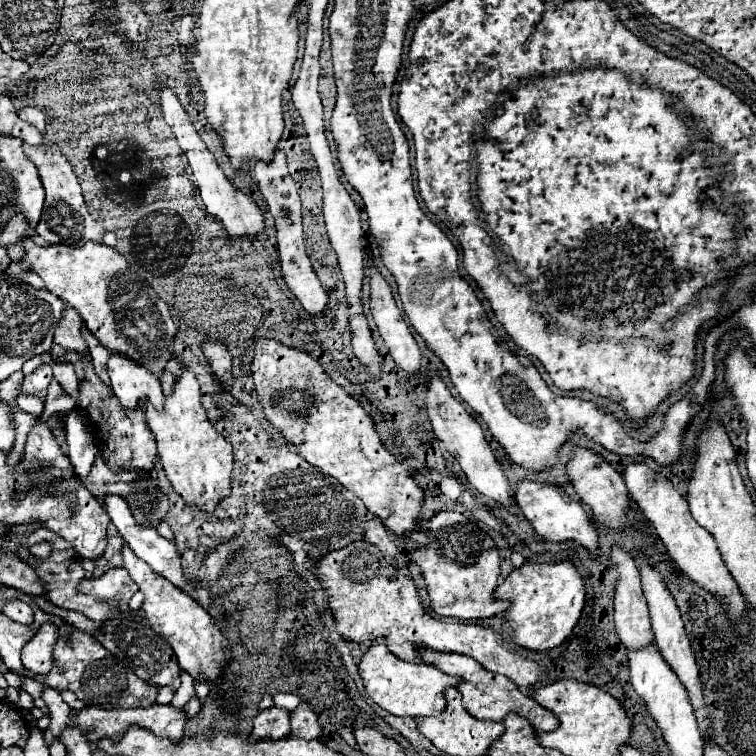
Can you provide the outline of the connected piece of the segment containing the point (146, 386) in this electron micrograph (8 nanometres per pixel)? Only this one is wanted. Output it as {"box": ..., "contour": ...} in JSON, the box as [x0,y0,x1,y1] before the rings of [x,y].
{"box":[107,353,165,409],"contour":[[[111,353],[107,371],[111,389],[115,391],[123,407],[137,407],[145,401],[153,403],[157,409],[163,407],[165,395],[161,391],[159,377],[141,363],[133,363],[133,359],[127,359],[127,355]]]}

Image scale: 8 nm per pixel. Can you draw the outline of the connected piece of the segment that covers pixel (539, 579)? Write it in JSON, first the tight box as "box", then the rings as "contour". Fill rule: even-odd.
{"box":[495,559,585,651],"contour":[[[563,559],[555,563],[523,563],[519,569],[511,571],[511,575],[495,589],[495,597],[511,601],[509,623],[513,629],[511,633],[513,643],[533,651],[547,651],[561,645],[577,625],[581,611],[585,607],[585,583],[571,559]]]}

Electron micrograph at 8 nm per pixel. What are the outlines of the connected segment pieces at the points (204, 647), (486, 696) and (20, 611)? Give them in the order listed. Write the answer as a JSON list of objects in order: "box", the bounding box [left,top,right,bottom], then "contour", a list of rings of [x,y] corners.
[{"box":[121,545,231,681],"contour":[[[123,545],[121,555],[123,555],[123,567],[129,571],[131,579],[139,585],[139,591],[145,595],[141,611],[145,613],[147,623],[159,637],[171,643],[181,669],[189,671],[193,677],[201,675],[205,681],[219,679],[219,673],[223,671],[225,663],[231,659],[231,651],[227,647],[229,641],[215,627],[211,615],[199,603],[195,603],[187,593],[183,593],[179,587],[173,587],[171,583],[167,583],[167,579],[163,579],[161,575],[155,575],[155,571],[151,571],[147,563],[135,557],[135,553],[127,545]]]},{"box":[423,651,559,733],"contour":[[[423,651],[423,661],[429,665],[435,665],[437,669],[441,669],[447,675],[455,675],[459,677],[463,683],[457,687],[463,695],[463,707],[475,717],[475,719],[493,719],[493,721],[503,721],[507,713],[517,713],[521,717],[527,717],[531,721],[531,725],[543,733],[543,731],[553,731],[559,727],[557,717],[547,711],[545,707],[541,707],[539,703],[535,703],[533,697],[525,695],[511,679],[507,679],[505,675],[487,671],[483,665],[479,665],[475,659],[471,657],[463,657],[459,653],[437,653],[437,651]]]},{"box":[3,601,33,623],"contour":[[[9,601],[3,607],[3,612],[9,619],[13,619],[17,623],[33,623],[33,611],[31,611],[31,607],[27,605],[27,603],[23,603],[23,601]]]}]

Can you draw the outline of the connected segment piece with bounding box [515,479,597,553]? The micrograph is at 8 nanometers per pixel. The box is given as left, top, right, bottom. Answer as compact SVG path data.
M519 481L515 487L515 501L521 513L531 521L533 529L547 541L577 541L587 547L591 553L597 551L597 531L591 525L589 515L581 509L581 505L567 495L561 485L543 485L537 481Z

